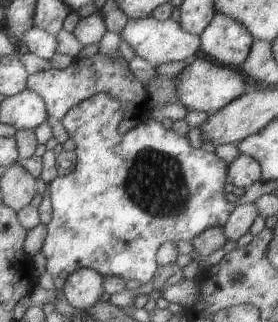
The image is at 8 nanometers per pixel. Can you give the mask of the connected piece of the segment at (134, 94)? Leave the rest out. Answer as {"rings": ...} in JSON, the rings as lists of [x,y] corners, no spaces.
{"rings":[[[98,53],[87,58],[76,58],[67,68],[61,70],[53,67],[48,71],[39,71],[28,76],[27,88],[35,91],[45,101],[47,120],[53,129],[53,136],[57,139],[57,143],[64,144],[68,141],[69,133],[62,123],[68,110],[82,100],[88,99],[89,96],[100,92],[109,93],[120,100],[121,109],[124,112],[123,118],[118,120],[121,134],[150,119],[151,107],[146,87],[139,79],[136,79],[122,55],[119,56],[120,58],[111,59]]]}

